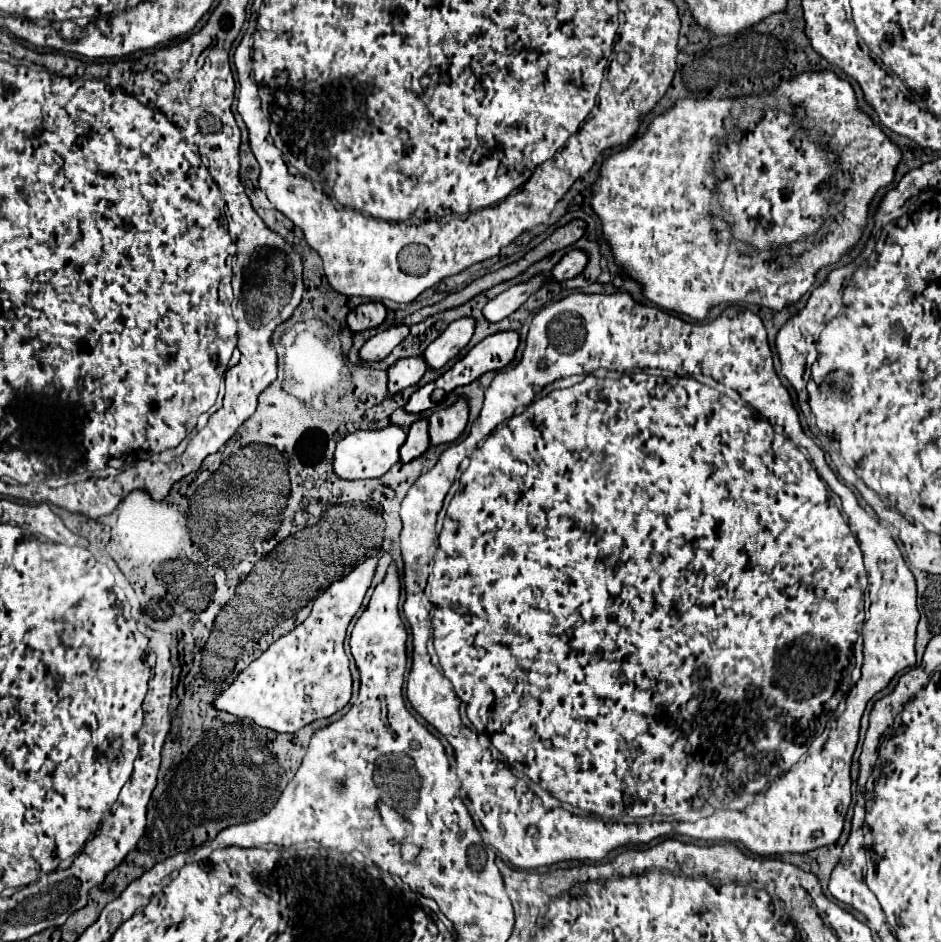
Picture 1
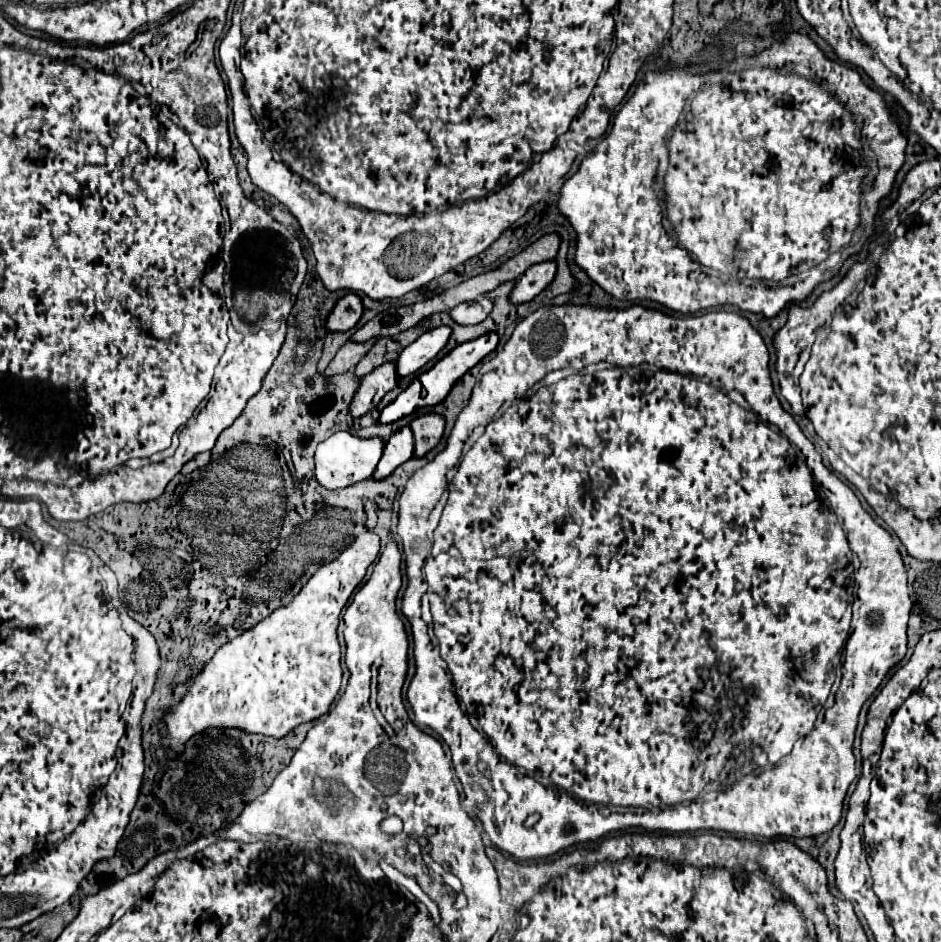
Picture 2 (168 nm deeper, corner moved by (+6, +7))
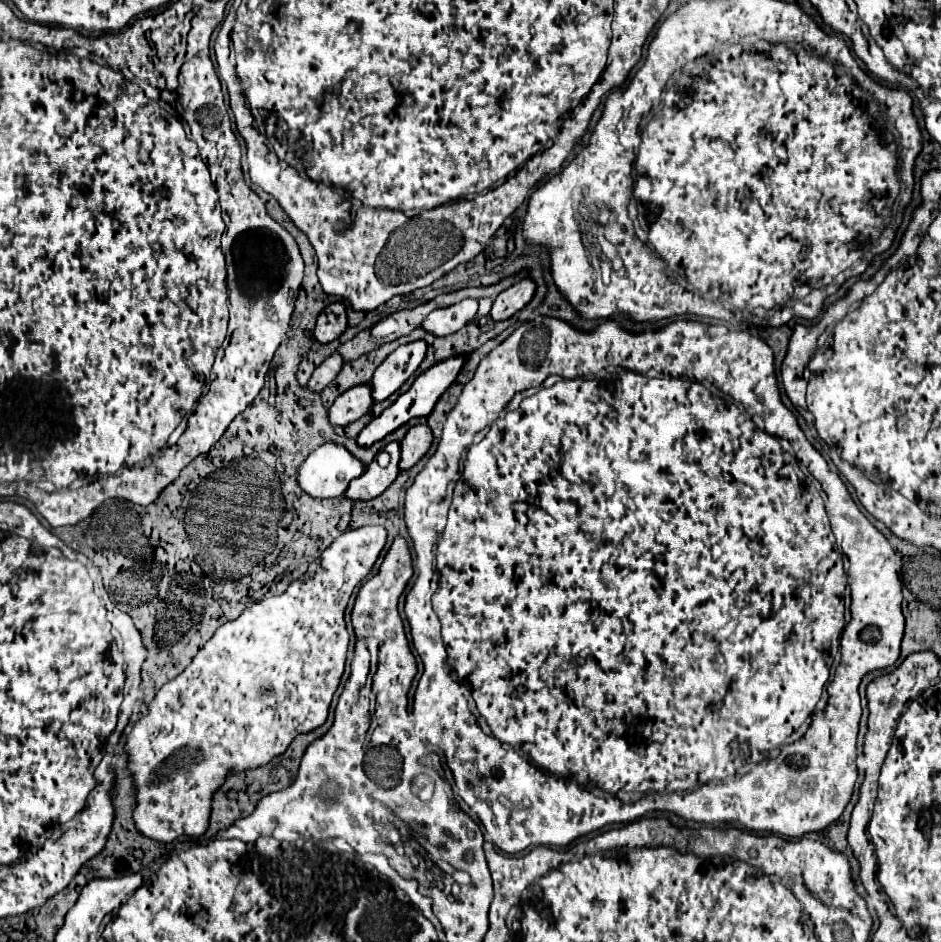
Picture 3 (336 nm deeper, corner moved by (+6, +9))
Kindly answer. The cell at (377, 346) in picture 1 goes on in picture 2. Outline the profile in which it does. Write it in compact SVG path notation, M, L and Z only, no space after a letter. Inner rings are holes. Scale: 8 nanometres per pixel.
M346 342L334 356L334 360L328 364L328 368L324 370L324 376L330 378L334 374L344 374L344 372L350 372L358 362L360 358L372 348L374 342Z

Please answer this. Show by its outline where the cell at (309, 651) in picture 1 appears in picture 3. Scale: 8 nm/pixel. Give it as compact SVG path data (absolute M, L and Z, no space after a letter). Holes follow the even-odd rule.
M364 526L364 528L356 528L356 530L348 530L342 536L338 536L324 552L320 558L316 558L310 566L308 572L298 578L296 582L292 582L288 586L288 590L280 596L274 598L266 598L260 600L252 606L248 606L236 620L226 622L224 626L220 626L216 630L216 634L204 644L204 648L200 648L200 652L196 654L196 658L192 660L192 664L180 674L176 676L172 682L164 684L158 694L154 696L154 700L148 706L148 714L142 716L132 732L128 734L126 740L126 752L128 752L128 770L132 772L134 784L136 784L136 798L138 798L138 806L134 810L134 822L136 828L148 836L154 838L158 842L172 842L178 836L202 836L208 828L208 818L210 818L210 798L214 794L214 790L218 786L222 786L222 780L226 778L228 772L240 772L240 770L248 770L248 768L256 768L260 764L270 762L274 756L282 754L288 744L292 742L292 738L296 734L302 732L310 732L314 728L318 728L320 724L326 722L328 718L328 708L332 702L332 696L340 684L342 672L344 672L344 662L346 662L346 650L348 650L348 632L346 632L346 624L344 624L344 610L348 604L350 594L354 592L356 584L366 578L366 574L370 572L370 568L374 566L376 558L380 556L382 548L386 544L386 530L382 526Z

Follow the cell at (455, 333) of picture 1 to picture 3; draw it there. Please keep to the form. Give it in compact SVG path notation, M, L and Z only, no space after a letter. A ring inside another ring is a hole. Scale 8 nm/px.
M416 340L404 346L398 346L374 372L370 384L374 402L386 400L392 392L396 392L420 366L426 356L426 342Z

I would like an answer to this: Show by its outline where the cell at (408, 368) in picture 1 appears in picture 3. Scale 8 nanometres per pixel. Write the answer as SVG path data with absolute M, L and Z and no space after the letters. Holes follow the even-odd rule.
M360 384L336 398L336 402L330 406L330 422L336 426L348 426L368 414L370 406L374 404L370 384Z

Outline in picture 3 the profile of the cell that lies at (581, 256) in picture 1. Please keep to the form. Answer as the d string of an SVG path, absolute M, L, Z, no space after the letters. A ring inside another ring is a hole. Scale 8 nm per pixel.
M522 278L516 284L512 284L508 290L500 292L494 300L494 306L490 310L490 316L494 320L506 320L520 308L524 308L536 294L536 284L530 278Z

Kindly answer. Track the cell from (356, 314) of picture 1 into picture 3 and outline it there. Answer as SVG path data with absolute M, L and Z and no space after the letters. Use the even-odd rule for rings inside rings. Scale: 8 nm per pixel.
M334 302L328 308L322 310L318 316L316 328L314 328L314 338L322 344L336 340L344 330L348 328L348 318L346 318L346 306L342 302Z

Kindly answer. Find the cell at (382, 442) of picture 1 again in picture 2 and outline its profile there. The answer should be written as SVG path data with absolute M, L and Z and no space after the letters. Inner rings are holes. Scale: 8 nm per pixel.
M336 432L316 448L316 454L314 454L316 480L326 490L348 488L348 486L352 486L352 484L356 484L360 480L366 480L374 472L374 466L378 464L380 456L382 456L382 450L384 450L382 438L364 440L364 438L352 436L350 432Z

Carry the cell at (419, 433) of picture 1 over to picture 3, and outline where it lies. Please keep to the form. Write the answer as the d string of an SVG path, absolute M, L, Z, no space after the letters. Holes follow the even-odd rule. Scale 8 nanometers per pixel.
M390 442L386 448L386 452L390 452L390 464L386 468L382 468L376 460L372 460L366 468L366 472L358 478L350 482L350 488L346 490L346 496L350 496L352 500L372 500L376 496L380 496L398 476L400 468L400 442Z

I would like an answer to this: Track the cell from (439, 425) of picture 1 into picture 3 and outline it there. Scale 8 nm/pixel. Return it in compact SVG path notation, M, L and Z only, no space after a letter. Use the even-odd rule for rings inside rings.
M416 424L408 430L408 434L402 440L402 458L400 458L400 470L412 468L432 446L432 430L426 424Z

